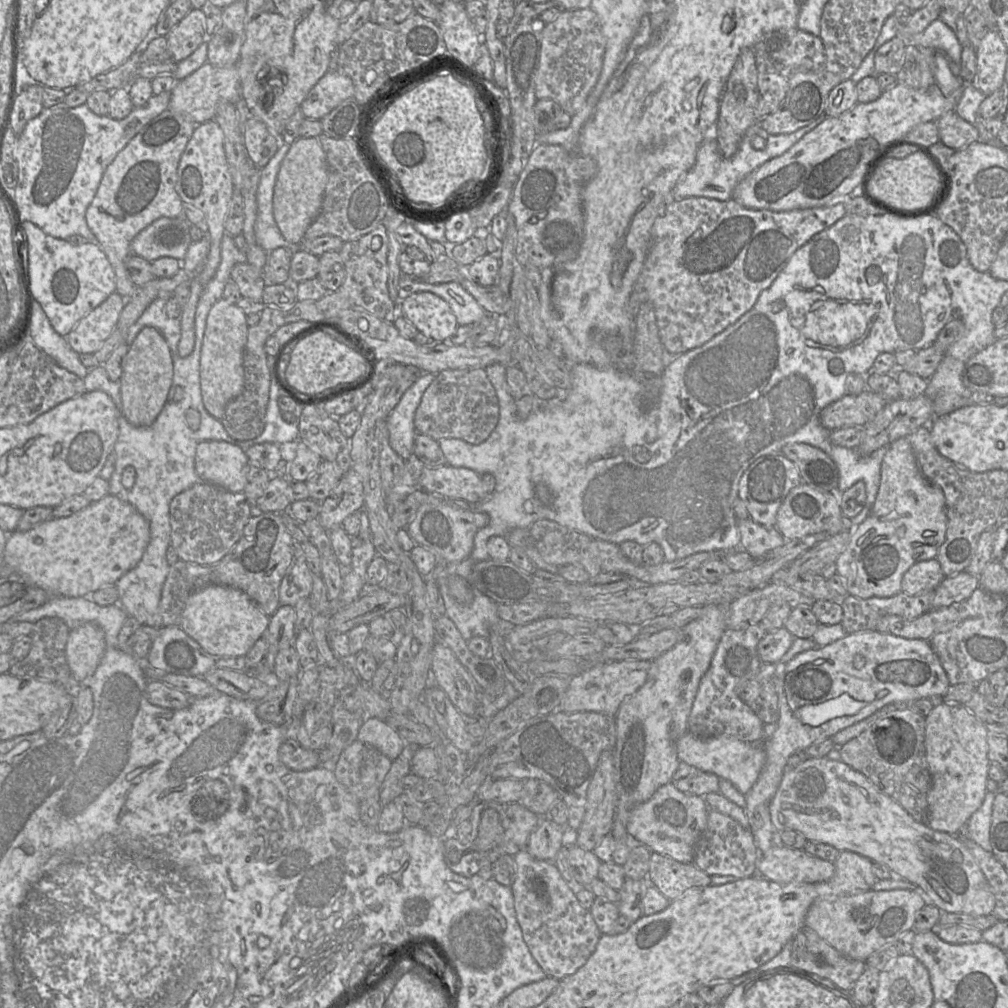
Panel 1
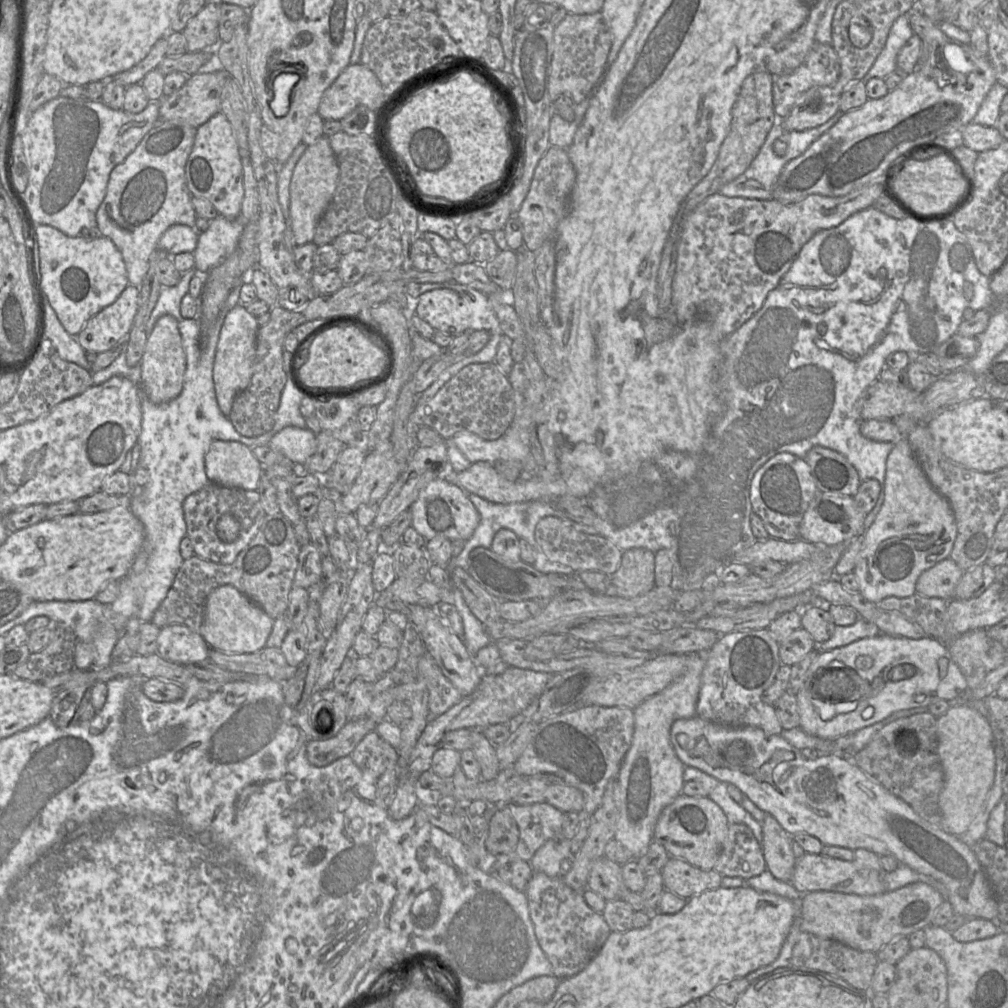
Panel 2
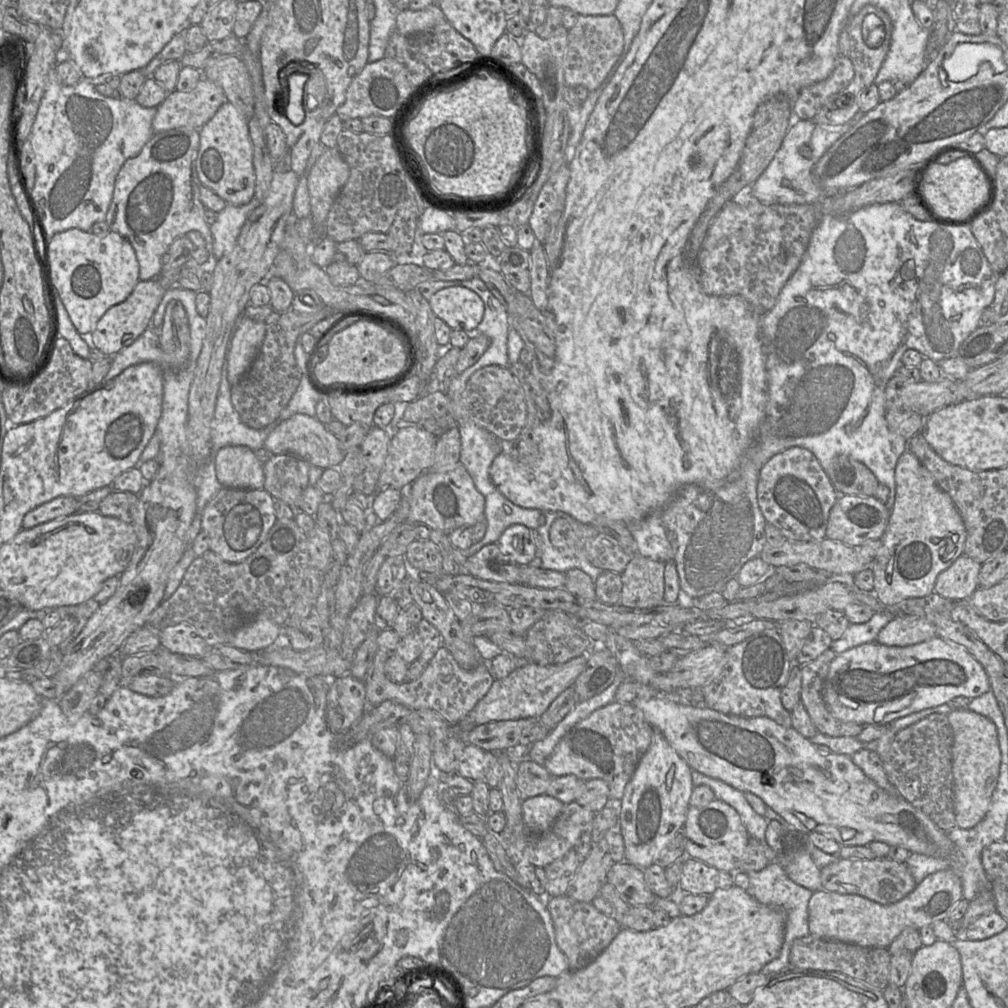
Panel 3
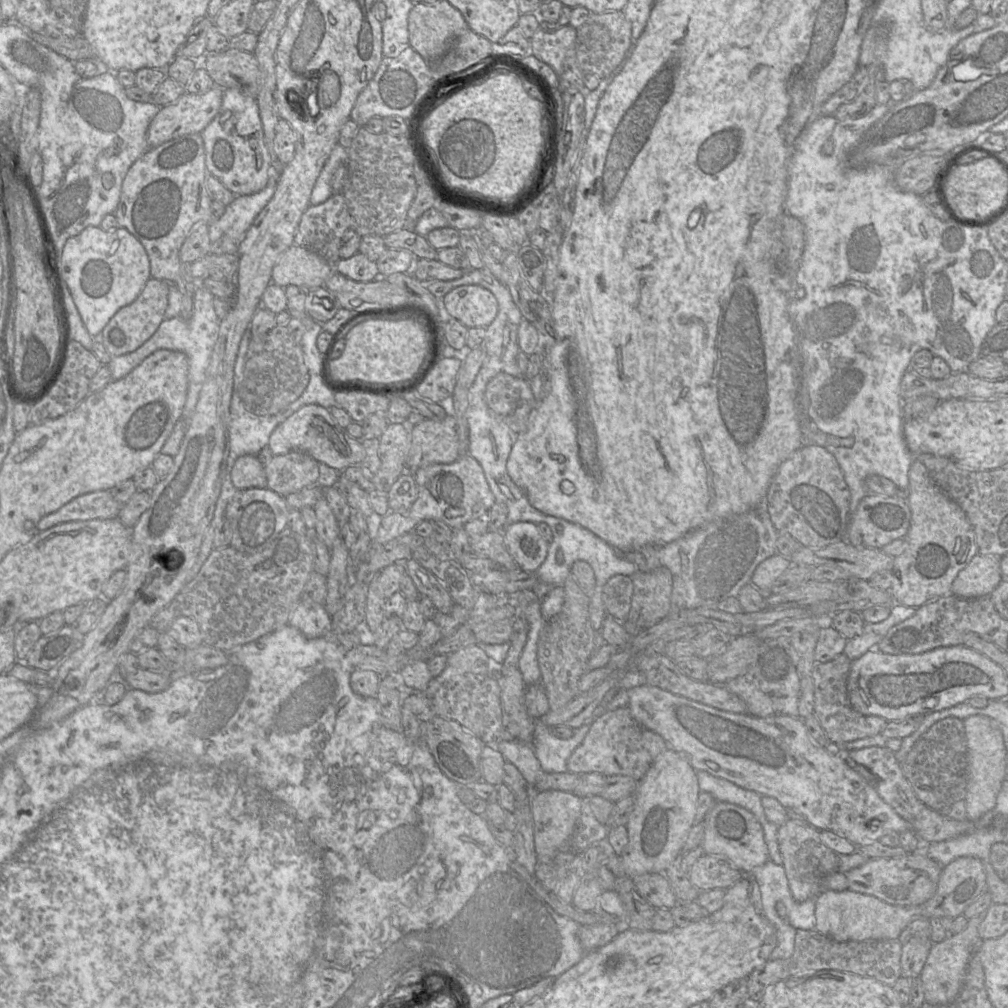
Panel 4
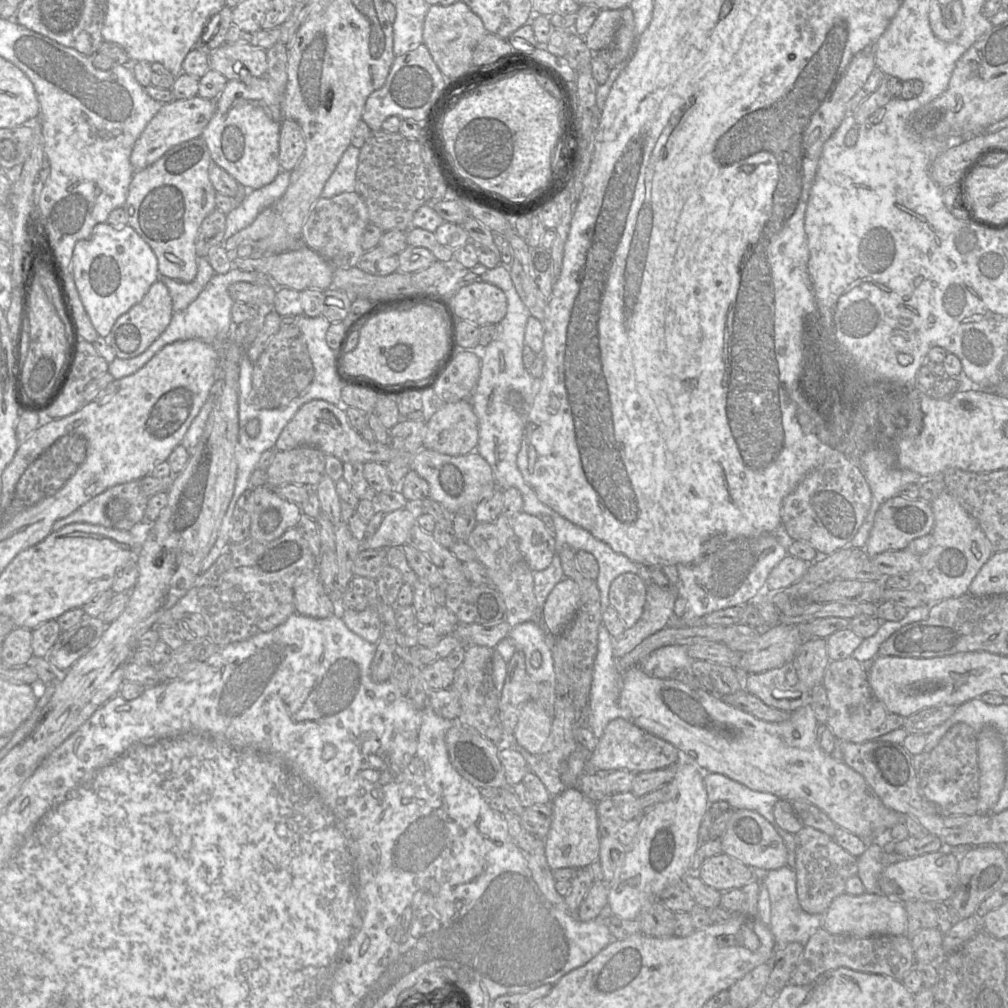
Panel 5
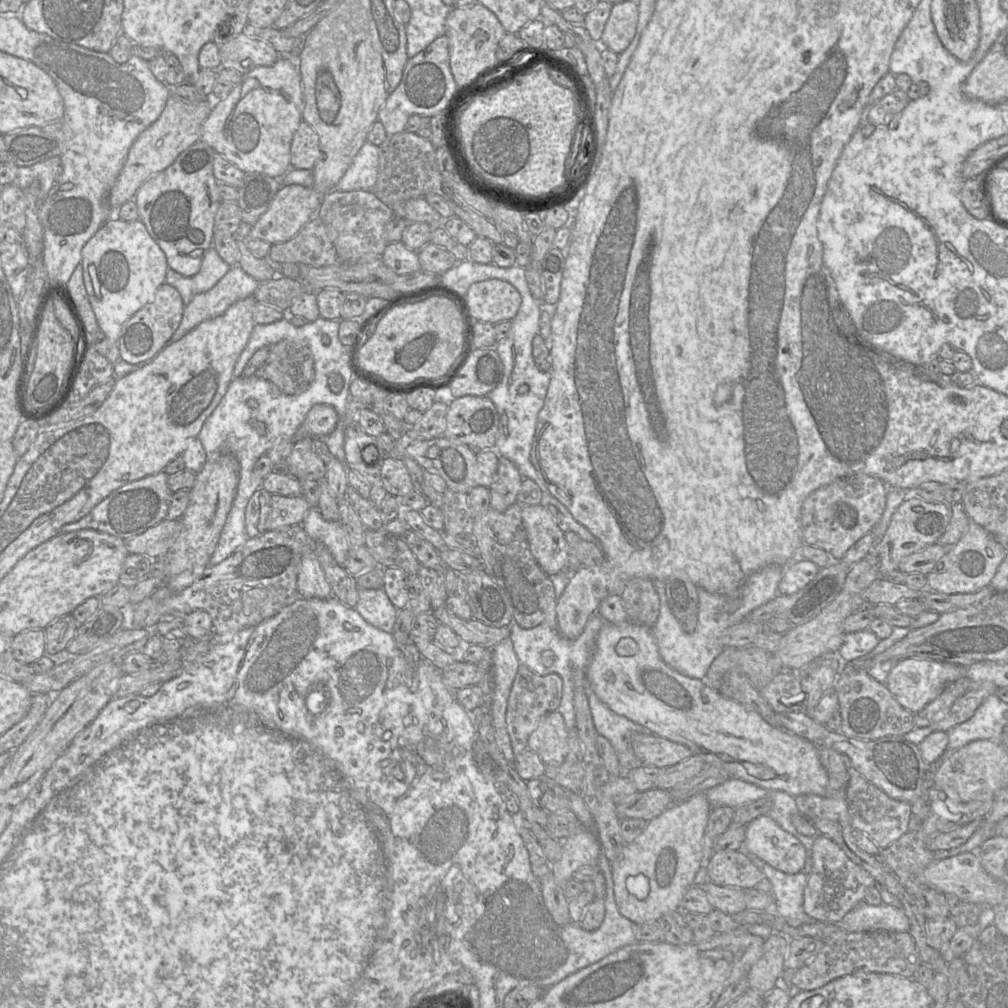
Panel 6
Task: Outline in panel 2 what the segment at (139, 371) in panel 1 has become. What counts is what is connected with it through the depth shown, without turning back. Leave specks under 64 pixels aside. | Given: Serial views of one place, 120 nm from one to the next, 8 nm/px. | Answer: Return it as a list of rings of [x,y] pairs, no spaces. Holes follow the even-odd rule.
[[[165,314],[157,320],[147,337],[139,365],[141,367],[140,390],[152,402],[156,404],[168,402],[181,392],[186,369],[186,357],[178,321],[174,316]]]

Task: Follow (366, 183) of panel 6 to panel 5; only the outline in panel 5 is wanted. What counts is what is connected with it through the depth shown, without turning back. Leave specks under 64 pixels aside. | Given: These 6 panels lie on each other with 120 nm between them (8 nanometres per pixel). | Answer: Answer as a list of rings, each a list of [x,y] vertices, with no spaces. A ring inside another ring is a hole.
[[[350,145],[341,156],[335,170],[327,180],[322,198],[331,198],[343,192],[356,190],[356,170],[360,148]]]

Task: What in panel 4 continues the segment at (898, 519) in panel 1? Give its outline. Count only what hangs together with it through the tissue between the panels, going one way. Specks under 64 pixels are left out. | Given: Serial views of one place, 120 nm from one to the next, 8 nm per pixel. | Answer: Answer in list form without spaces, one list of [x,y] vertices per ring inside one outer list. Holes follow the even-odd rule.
[[[916,457],[912,461],[908,476],[909,486],[906,499],[911,511],[911,521],[905,536],[907,548],[901,555],[894,557],[894,566],[891,570],[894,576],[889,592],[895,604],[918,608],[930,600],[952,595],[951,586],[954,579],[978,554],[978,546],[974,530],[965,512],[936,485],[928,469]]]

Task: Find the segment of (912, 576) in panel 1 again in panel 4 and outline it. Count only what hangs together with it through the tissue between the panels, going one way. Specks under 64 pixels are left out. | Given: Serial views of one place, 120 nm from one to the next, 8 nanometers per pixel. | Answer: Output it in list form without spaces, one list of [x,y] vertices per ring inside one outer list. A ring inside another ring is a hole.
[[[975,555],[954,579],[952,595],[962,598],[989,596],[1004,579],[1000,562],[1001,556],[998,555]]]

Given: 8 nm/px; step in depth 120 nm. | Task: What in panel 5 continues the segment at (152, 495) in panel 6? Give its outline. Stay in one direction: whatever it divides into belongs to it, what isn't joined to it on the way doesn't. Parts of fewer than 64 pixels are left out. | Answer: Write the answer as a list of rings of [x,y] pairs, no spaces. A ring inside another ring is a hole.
[[[139,481],[117,484],[83,504],[72,514],[57,520],[52,526],[52,532],[74,523],[101,525],[106,528],[129,531],[135,524],[143,520],[148,499]]]

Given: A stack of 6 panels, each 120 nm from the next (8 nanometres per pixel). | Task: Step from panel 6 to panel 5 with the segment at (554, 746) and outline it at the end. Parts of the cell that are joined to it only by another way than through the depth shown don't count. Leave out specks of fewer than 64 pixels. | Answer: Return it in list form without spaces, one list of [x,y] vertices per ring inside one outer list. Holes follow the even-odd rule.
[[[527,701],[520,710],[512,741],[535,756],[550,752],[552,717],[536,701]]]

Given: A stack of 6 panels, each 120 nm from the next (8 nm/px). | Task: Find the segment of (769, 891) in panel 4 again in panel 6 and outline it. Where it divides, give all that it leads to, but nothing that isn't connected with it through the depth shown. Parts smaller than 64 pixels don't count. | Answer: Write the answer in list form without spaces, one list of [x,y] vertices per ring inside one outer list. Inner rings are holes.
[[[811,859],[801,872],[787,874],[765,864],[763,867],[754,864],[772,884],[774,897],[774,910],[790,925],[800,926],[820,922],[806,914],[803,908],[804,889],[808,881],[808,873],[811,869]]]

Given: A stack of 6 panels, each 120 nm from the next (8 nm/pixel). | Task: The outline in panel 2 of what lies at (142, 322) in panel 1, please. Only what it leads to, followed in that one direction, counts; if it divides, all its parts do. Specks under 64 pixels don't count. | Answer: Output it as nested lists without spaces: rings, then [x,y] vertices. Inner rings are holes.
[[[191,269],[182,272],[181,279],[178,284],[169,287],[162,287],[158,300],[150,314],[146,323],[146,332],[149,335],[153,329],[155,319],[158,320],[165,314],[170,314],[178,321],[178,328],[182,338],[182,345],[186,357],[186,369],[183,378],[181,392],[172,400],[160,404],[156,404],[148,399],[141,392],[142,406],[142,427],[138,437],[137,444],[140,446],[139,466],[148,471],[149,478],[143,485],[142,491],[130,498],[130,510],[141,521],[144,526],[144,548],[135,558],[128,577],[133,587],[137,599],[139,610],[136,618],[141,622],[151,622],[153,615],[162,601],[165,599],[169,589],[171,588],[174,578],[183,563],[180,555],[179,546],[183,538],[186,537],[186,523],[183,513],[183,501],[192,493],[197,492],[210,483],[205,472],[205,447],[197,447],[198,441],[206,441],[201,436],[201,429],[196,428],[195,415],[198,409],[194,409],[196,403],[202,401],[205,403],[207,398],[207,385],[212,379],[213,363],[217,342],[219,339],[220,329],[225,314],[220,316],[208,328],[207,333],[201,335],[201,321],[199,318],[184,318],[180,314],[180,303],[182,298],[188,293],[191,279],[198,270]]]

